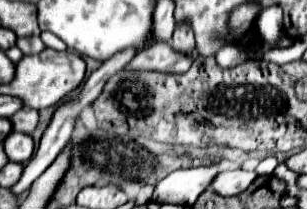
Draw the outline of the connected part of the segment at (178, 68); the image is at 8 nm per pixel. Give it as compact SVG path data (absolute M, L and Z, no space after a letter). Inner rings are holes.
M155 43L153 47L145 47L127 67L135 71L165 71L165 73L185 73L195 61L197 53L183 55L173 51L169 43Z

